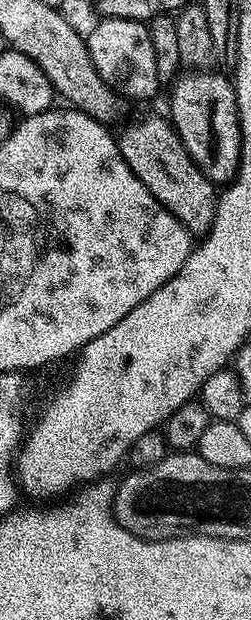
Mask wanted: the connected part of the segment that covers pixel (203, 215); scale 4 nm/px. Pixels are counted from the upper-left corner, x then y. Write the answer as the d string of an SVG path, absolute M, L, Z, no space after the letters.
M140 117L137 121L130 121L123 126L125 129L118 133L120 154L130 171L134 171L146 191L150 191L150 195L154 195L154 199L158 199L158 203L166 207L166 211L170 211L170 215L177 217L189 233L207 234L216 214L217 186L196 166L194 159L190 159L171 120Z

